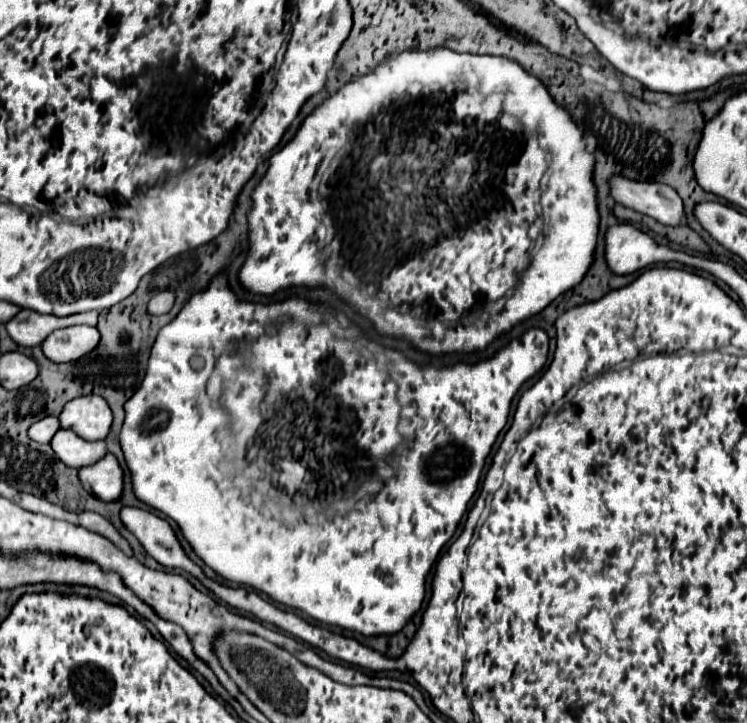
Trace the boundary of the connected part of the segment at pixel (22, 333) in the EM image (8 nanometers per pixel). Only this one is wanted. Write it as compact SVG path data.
M22 310L16 318L12 318L6 324L6 328L12 340L18 342L20 346L40 346L58 328L68 328L74 324L96 326L96 322L98 322L96 310L80 312L80 314L64 316L64 318L58 318L52 314L40 314L34 310Z

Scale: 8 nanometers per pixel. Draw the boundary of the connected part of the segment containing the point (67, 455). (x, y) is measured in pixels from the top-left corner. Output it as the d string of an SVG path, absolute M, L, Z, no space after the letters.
M58 430L52 442L52 448L58 454L58 458L66 462L66 466L76 470L102 460L108 452L104 440L88 442L70 430Z

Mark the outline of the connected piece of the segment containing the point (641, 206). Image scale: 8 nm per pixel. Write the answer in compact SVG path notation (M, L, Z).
M614 176L610 180L612 198L636 212L642 212L660 224L682 226L686 222L684 202L670 188L660 182L634 182Z

